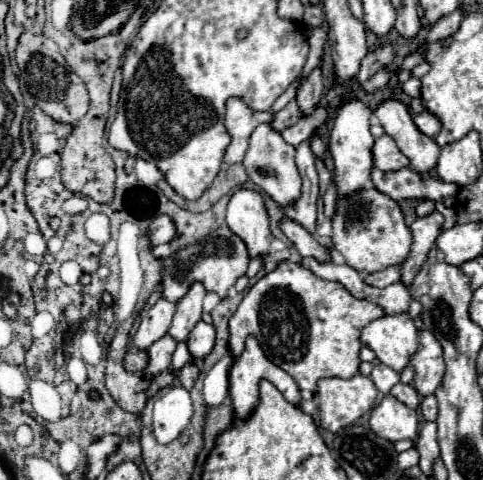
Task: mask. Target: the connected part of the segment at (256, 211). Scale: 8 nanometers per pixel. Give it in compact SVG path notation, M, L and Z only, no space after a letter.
M237 189L229 199L225 223L235 235L239 235L245 241L251 257L267 255L273 235L269 229L265 197L259 191Z

